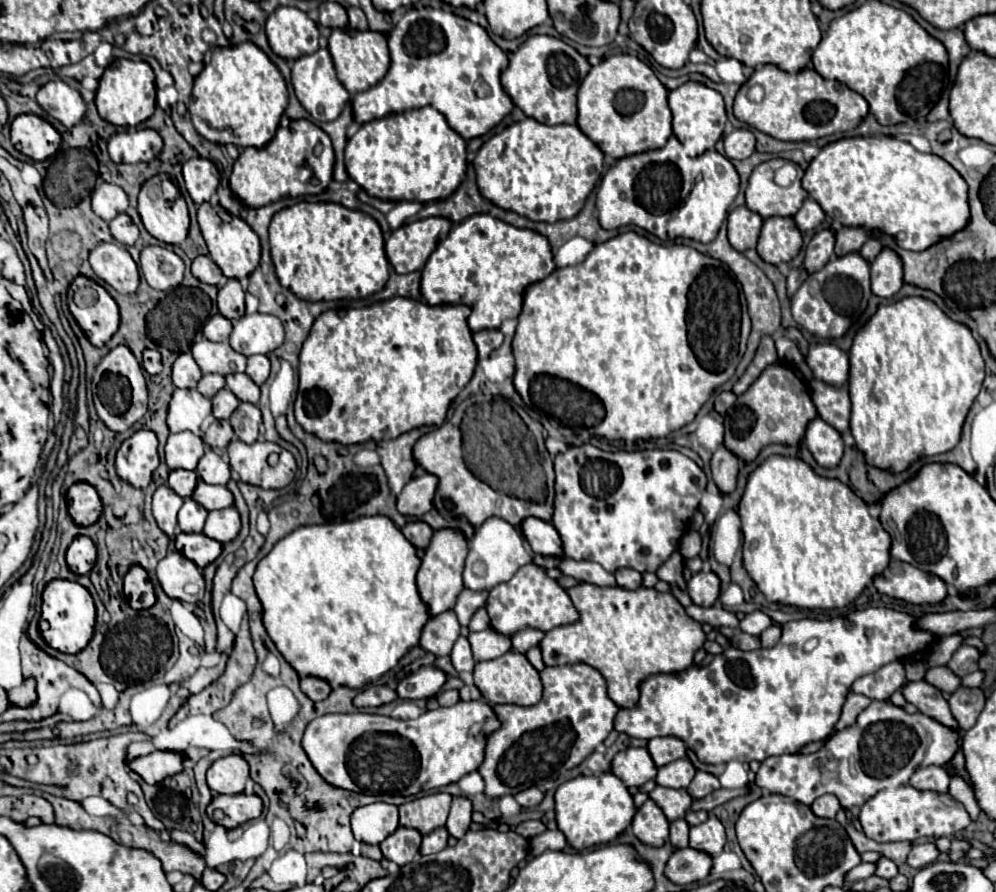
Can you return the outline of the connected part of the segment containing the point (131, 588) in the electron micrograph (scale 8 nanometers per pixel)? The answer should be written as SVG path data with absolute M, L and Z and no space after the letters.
M139 565L131 567L123 579L125 599L133 609L149 609L155 605L155 591L147 577L147 571Z

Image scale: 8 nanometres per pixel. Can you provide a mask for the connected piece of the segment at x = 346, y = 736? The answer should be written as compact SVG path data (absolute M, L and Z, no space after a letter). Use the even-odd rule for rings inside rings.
M459 701L453 707L425 711L411 721L369 713L331 713L307 725L303 749L319 775L335 787L369 795L417 795L423 789L455 783L481 767L489 733L501 727L497 717L491 717L491 711L493 705L485 701ZM485 717L489 719L483 729L471 735L471 725L481 723Z

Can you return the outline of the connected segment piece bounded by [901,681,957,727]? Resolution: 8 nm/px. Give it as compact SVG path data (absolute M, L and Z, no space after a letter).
M915 681L915 683L907 683L901 691L903 691L903 697L909 703L913 703L921 713L937 719L947 727L957 727L957 721L953 719L947 701L943 699L943 695L939 697L939 689L935 689L933 685L925 681Z

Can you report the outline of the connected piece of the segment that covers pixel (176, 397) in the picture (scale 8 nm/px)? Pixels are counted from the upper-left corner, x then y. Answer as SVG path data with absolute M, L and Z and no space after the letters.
M175 389L167 413L167 425L171 433L199 433L203 421L211 415L211 405L213 403L197 393L197 389Z

